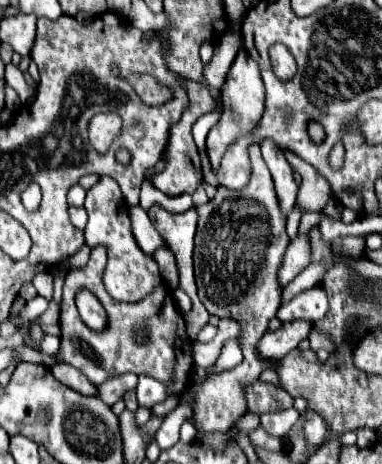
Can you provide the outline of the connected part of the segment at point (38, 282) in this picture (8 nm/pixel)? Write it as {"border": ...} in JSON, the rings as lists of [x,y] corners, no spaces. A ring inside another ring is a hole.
{"border":[[[39,273],[33,279],[33,285],[35,285],[35,289],[39,291],[41,297],[47,297],[47,299],[53,297],[53,277],[49,273]]]}

